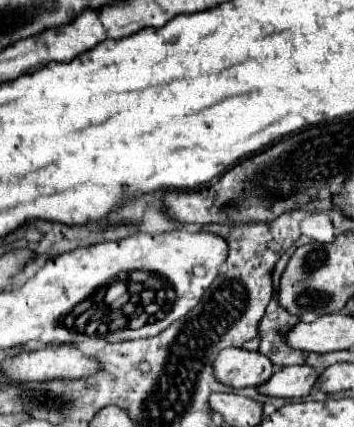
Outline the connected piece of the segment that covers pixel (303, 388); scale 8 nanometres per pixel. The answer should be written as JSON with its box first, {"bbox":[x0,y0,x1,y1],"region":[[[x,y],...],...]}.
{"bbox":[259,365,317,399],"region":[[[293,365],[277,369],[263,385],[259,385],[259,393],[267,397],[281,399],[299,399],[307,397],[313,389],[313,381],[317,381],[317,371],[307,365]]]}

